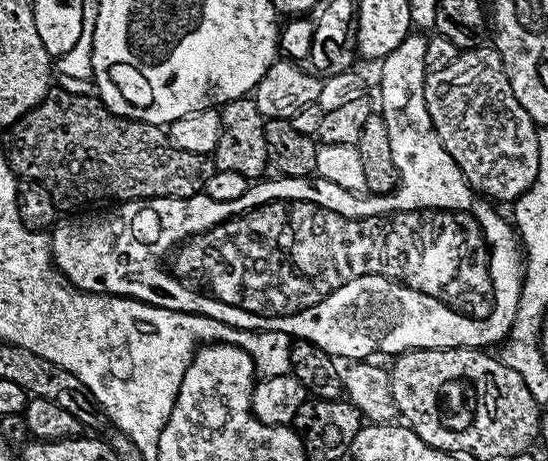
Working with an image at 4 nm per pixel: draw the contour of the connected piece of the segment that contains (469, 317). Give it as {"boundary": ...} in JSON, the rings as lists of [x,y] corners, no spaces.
{"boundary":[[[410,33],[403,43],[396,46],[396,49],[388,53],[380,63],[382,67],[380,114],[388,125],[388,141],[392,141],[392,161],[398,170],[398,186],[391,194],[361,195],[340,189],[340,185],[332,185],[332,181],[327,179],[315,178],[311,181],[309,178],[273,177],[274,179],[267,178],[265,181],[255,182],[244,193],[244,197],[236,197],[236,201],[212,201],[204,193],[193,195],[190,199],[133,199],[127,203],[111,206],[111,211],[106,211],[103,215],[78,213],[73,217],[63,218],[50,235],[50,254],[54,266],[62,272],[62,276],[73,287],[77,287],[80,291],[88,291],[91,295],[120,295],[124,299],[138,299],[141,303],[152,304],[153,307],[212,317],[216,321],[226,323],[229,327],[237,327],[244,331],[283,331],[295,340],[303,339],[314,343],[339,360],[366,361],[371,357],[378,357],[374,356],[378,354],[397,357],[403,351],[428,347],[490,349],[493,343],[494,346],[501,344],[512,329],[518,312],[518,302],[524,293],[524,282],[522,283],[524,259],[523,256],[522,259],[518,256],[518,243],[514,240],[513,229],[490,208],[493,206],[467,183],[456,161],[452,161],[452,157],[444,149],[432,125],[432,117],[428,117],[428,109],[424,105],[424,81],[428,74],[424,65],[426,41],[425,34]]]}

